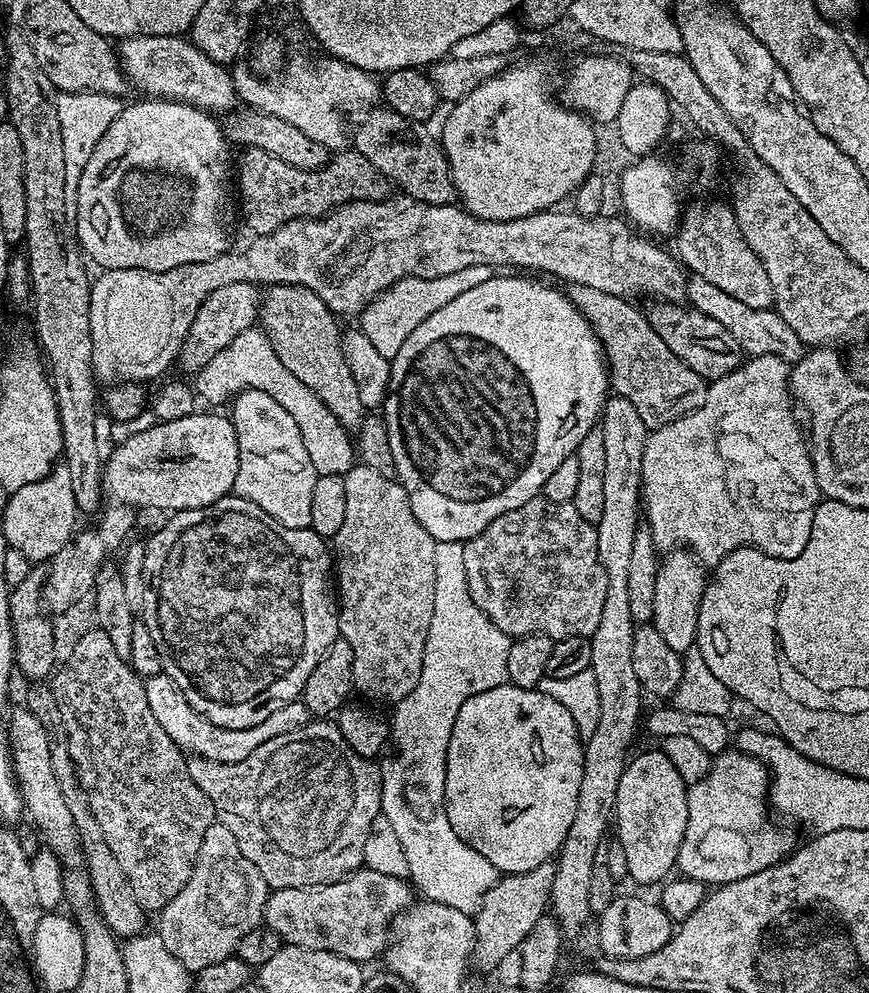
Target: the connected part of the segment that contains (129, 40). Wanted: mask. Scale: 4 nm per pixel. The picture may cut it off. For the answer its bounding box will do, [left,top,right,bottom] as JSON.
[118,36,238,114]

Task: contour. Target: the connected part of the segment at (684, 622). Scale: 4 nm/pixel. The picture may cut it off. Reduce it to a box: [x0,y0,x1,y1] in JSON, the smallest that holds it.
[651,550,706,653]

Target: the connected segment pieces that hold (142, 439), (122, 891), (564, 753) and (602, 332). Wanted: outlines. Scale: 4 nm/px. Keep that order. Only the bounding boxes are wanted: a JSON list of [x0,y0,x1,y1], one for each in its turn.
[[104,410,238,514],[49,739,148,938],[444,683,584,873],[566,284,708,430]]

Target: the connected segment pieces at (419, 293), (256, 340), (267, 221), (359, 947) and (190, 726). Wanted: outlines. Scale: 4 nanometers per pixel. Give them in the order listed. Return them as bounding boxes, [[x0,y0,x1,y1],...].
[[359,266,494,358],[194,327,354,476],[234,148,390,236],[263,866,414,962],[144,675,310,764]]

